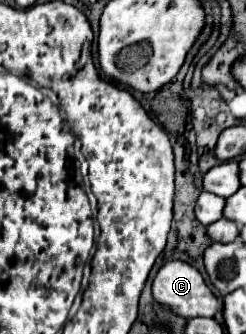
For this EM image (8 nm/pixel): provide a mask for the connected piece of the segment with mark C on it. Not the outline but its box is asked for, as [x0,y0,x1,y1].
[152,261,220,317]

